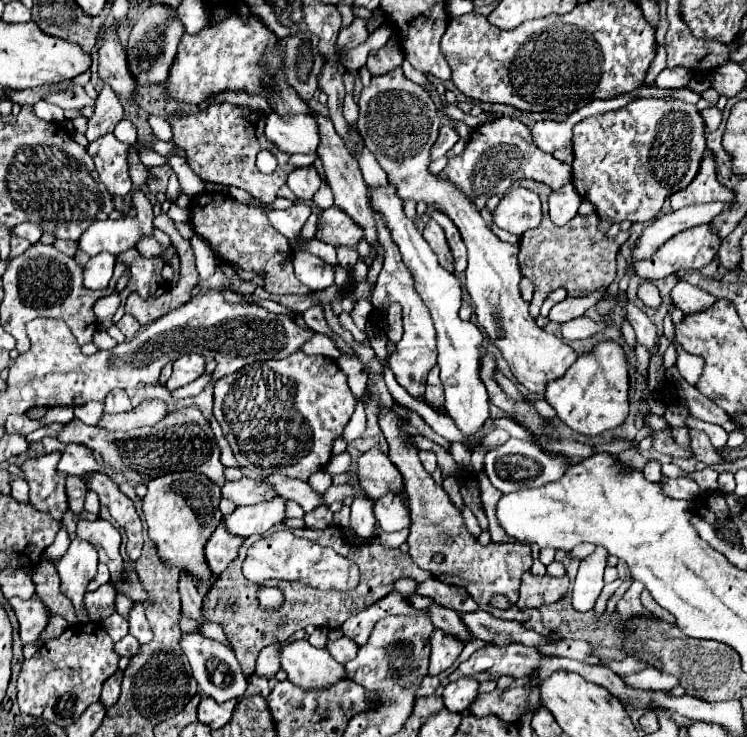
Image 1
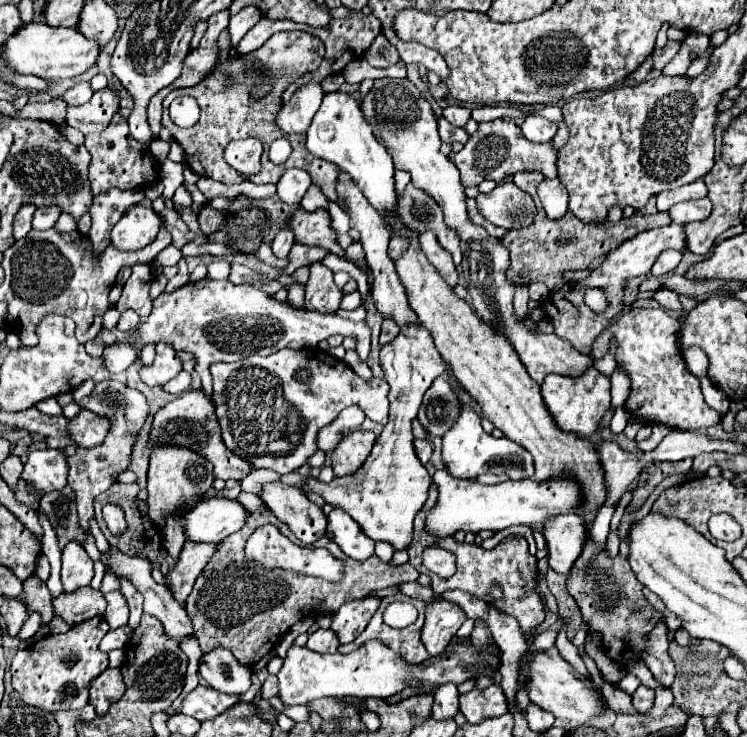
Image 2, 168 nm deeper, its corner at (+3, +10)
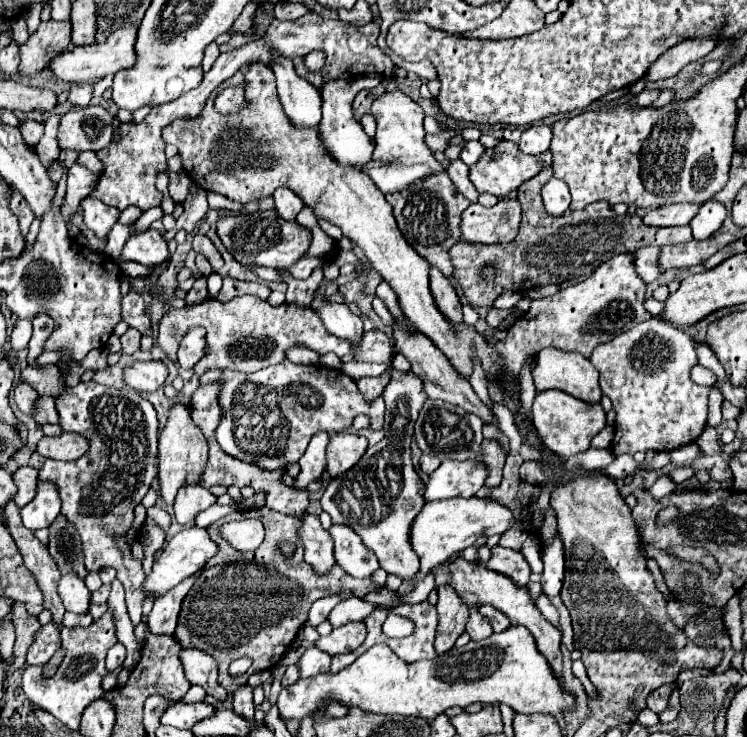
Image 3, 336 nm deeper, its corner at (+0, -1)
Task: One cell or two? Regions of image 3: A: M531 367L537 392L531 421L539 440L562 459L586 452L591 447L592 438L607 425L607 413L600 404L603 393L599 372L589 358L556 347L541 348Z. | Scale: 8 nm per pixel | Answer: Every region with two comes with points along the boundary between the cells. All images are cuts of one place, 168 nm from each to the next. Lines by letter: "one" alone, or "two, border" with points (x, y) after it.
A: two, border (537, 392), (549, 388), (561, 389), (579, 399), (590, 403), (599, 403)

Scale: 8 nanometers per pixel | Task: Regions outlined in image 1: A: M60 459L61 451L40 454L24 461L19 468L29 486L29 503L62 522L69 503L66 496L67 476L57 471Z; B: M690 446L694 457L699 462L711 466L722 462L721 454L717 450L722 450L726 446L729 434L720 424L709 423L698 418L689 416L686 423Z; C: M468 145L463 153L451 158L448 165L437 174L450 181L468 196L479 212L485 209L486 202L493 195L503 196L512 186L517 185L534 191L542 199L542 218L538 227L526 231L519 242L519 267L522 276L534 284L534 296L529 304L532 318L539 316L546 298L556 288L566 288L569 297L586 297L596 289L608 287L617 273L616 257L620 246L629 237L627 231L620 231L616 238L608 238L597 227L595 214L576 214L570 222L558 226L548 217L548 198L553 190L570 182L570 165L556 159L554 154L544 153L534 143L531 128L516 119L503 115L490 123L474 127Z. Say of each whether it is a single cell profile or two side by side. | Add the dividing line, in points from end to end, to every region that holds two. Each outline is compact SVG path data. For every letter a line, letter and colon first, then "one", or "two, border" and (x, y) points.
A: one
B: two, border (688, 429), (692, 427), (701, 430), (716, 450)
C: two, border (518, 183), (522, 179), (533, 179), (544, 182), (553, 189)

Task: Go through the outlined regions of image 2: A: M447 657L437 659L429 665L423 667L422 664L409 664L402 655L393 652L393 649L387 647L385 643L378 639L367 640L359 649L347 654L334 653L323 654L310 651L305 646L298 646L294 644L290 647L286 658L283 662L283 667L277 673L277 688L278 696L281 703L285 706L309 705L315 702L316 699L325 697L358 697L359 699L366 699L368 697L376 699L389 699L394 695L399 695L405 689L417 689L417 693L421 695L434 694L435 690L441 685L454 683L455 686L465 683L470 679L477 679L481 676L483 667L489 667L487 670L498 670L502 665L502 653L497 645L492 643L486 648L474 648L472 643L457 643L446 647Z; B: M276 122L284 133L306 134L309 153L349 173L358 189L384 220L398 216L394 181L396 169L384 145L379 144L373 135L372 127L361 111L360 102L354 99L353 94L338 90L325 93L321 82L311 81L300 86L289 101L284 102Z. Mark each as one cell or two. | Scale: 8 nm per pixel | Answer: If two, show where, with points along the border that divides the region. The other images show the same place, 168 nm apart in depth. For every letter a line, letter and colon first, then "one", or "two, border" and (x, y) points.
A: one
B: two, border (325, 93), (310, 120), (310, 124), (305, 131), (306, 133)

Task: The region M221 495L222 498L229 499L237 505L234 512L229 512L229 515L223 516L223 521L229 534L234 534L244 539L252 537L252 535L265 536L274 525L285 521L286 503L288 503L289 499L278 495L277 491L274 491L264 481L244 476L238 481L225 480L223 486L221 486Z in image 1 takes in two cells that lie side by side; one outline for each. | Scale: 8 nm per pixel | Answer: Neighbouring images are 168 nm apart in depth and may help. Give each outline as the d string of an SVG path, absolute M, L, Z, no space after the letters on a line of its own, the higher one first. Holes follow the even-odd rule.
M243 476L238 481L225 480L221 486L221 495L222 498L233 501L237 506L248 506L273 499L277 491L264 481Z
M277 494L264 502L237 506L234 512L223 516L226 530L244 539L252 535L265 536L274 525L285 521L288 500Z

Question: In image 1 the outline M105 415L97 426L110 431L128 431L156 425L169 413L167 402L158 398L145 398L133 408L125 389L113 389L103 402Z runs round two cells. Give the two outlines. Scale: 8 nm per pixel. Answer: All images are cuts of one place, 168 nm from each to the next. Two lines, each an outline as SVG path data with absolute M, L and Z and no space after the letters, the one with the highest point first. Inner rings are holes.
M113 389L103 402L105 414L123 413L130 411L133 406L125 389Z
M145 398L136 408L132 408L130 411L103 415L102 419L99 419L97 426L104 427L104 430L110 431L128 431L134 428L156 425L156 423L160 422L168 413L169 408L167 402L164 400L158 398Z

